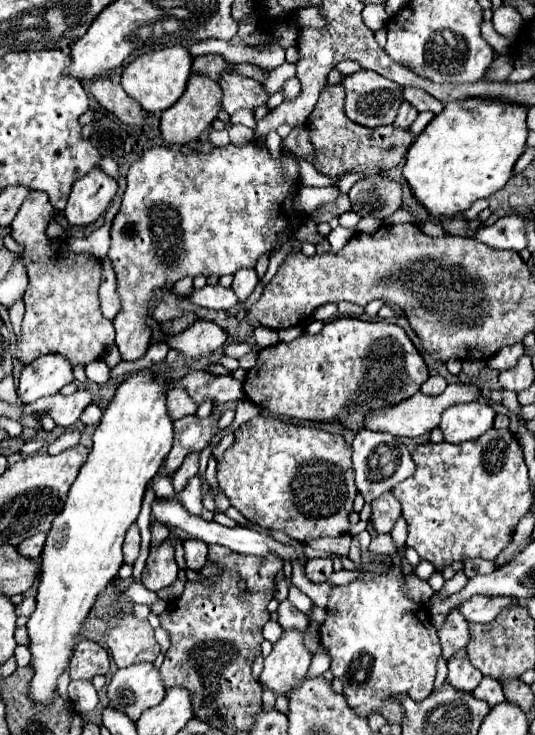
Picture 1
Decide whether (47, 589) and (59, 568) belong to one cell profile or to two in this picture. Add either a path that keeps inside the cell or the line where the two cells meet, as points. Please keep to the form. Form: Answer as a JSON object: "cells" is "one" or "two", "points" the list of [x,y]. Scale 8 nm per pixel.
{"cells":"one","points":[[53,579]]}

